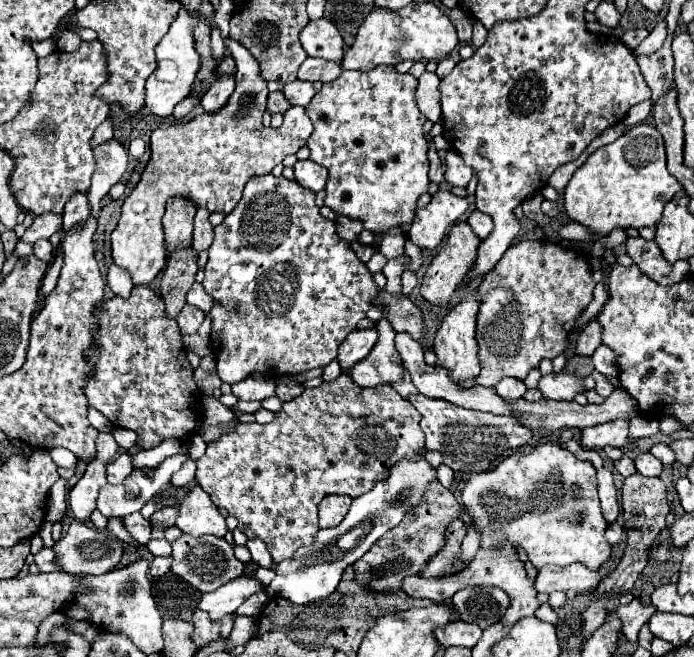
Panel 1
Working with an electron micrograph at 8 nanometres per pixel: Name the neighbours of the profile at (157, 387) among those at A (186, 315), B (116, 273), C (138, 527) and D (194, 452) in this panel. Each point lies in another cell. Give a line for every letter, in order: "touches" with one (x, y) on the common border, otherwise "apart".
A: touches (178, 326)
B: touches (122, 296)
C: apart
D: touches (192, 435)

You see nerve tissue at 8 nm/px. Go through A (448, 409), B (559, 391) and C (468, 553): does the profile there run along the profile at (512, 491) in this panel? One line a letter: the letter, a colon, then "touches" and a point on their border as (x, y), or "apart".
A: touches (478, 472)
B: apart
C: touches (476, 526)

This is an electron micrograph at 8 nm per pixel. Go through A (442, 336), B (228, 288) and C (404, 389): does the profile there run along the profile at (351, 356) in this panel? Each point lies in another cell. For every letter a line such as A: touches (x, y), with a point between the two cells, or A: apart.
A: apart
B: touches (342, 343)
C: apart

